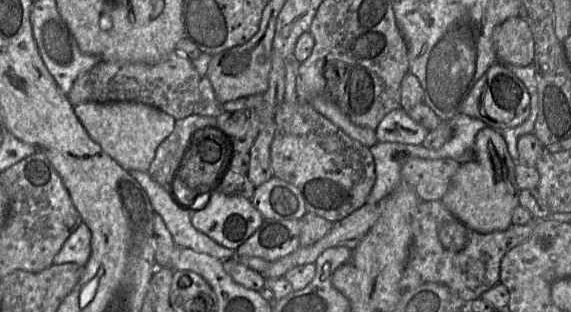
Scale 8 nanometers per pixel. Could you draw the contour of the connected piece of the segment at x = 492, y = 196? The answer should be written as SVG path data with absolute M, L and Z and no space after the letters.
M486 126L476 134L474 159L460 165L440 200L470 230L484 234L504 231L513 224L512 213L519 205L515 166L500 130Z

